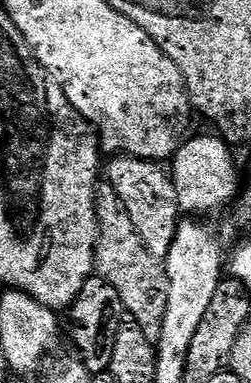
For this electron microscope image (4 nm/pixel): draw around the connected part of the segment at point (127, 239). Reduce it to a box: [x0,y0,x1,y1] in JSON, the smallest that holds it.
[95,183,169,342]

